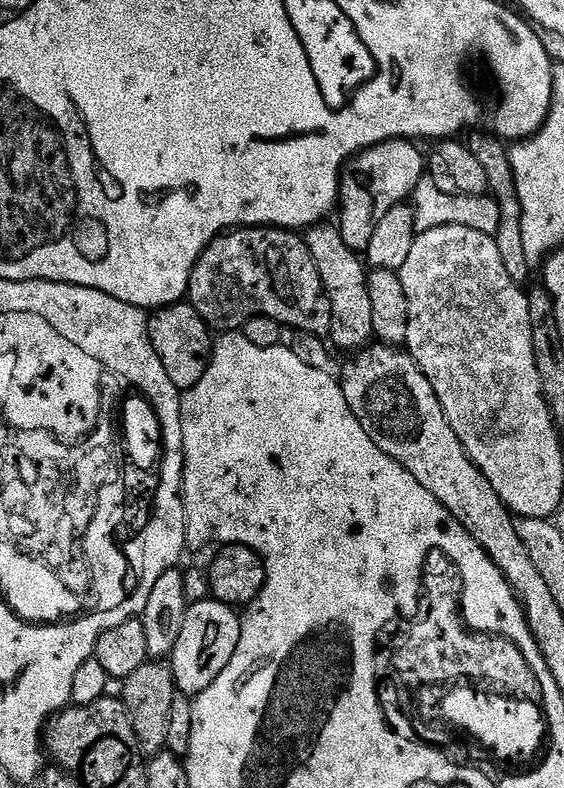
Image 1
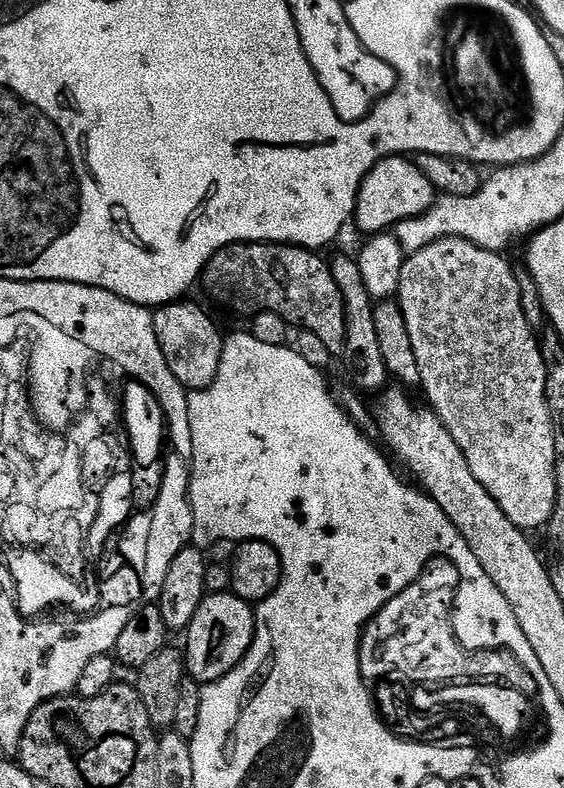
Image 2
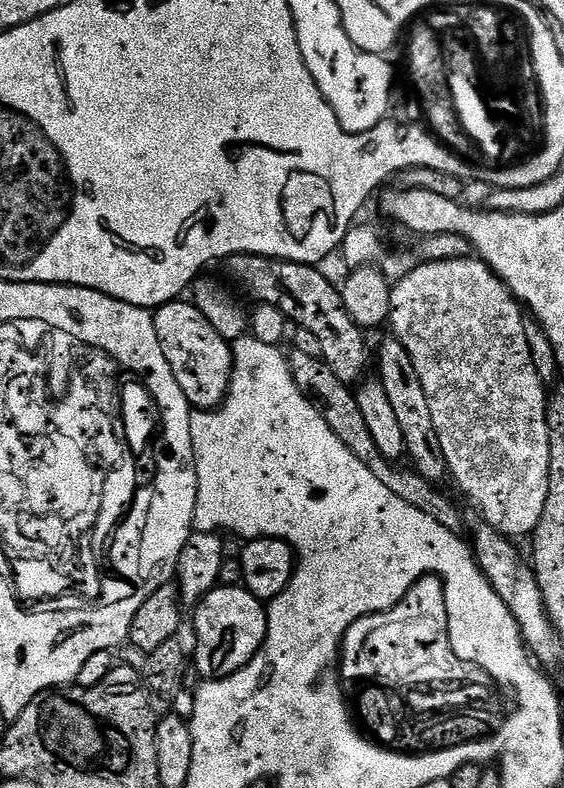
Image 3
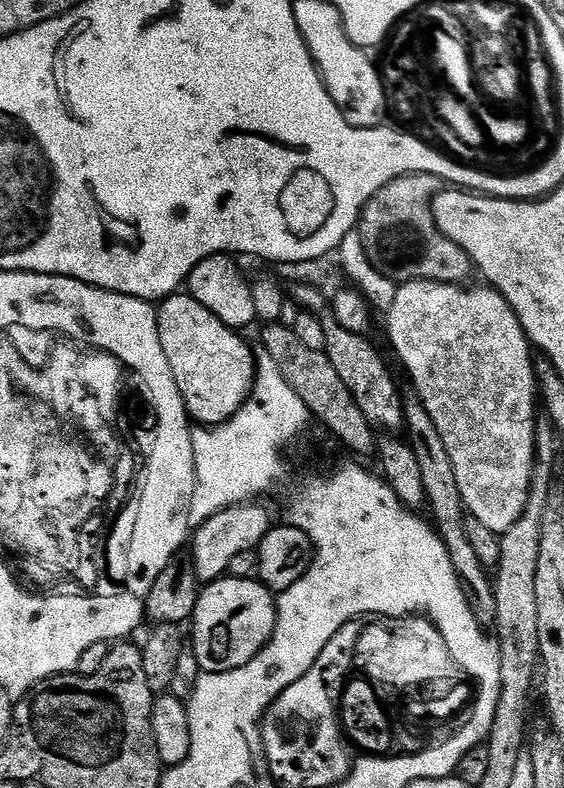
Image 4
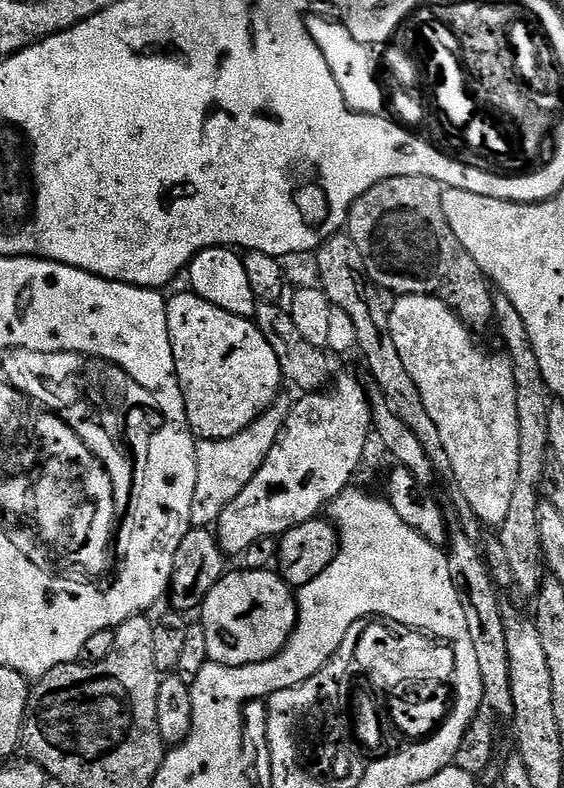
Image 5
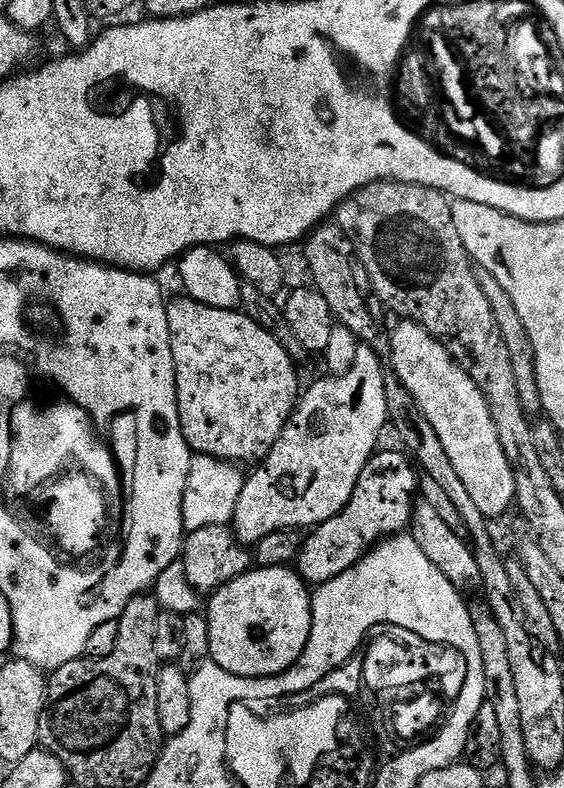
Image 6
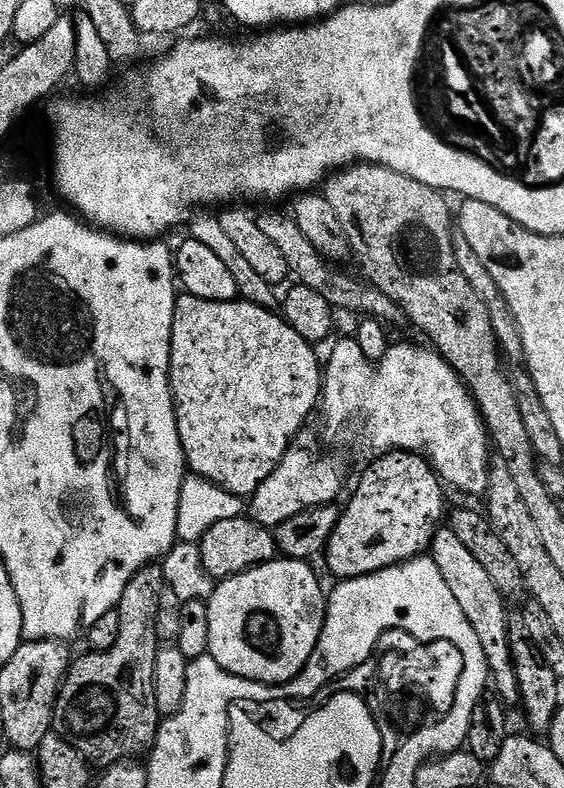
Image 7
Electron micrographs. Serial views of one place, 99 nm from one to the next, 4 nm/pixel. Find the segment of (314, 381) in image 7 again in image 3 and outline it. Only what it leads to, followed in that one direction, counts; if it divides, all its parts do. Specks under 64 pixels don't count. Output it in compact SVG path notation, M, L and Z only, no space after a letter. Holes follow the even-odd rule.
M177 298L155 309L151 317L154 330L158 330L162 354L166 354L166 362L170 362L170 370L174 370L174 378L178 378L178 386L182 386L182 394L193 409L219 408L232 384L232 345L214 330L194 303L184 302Z

